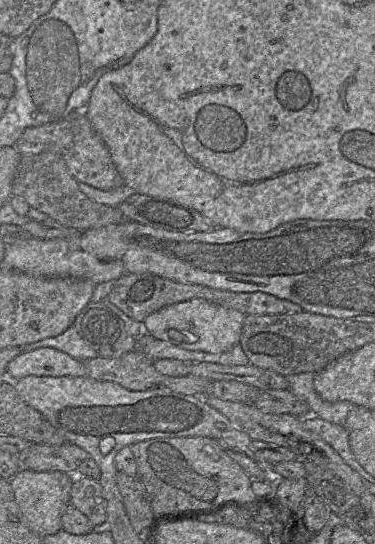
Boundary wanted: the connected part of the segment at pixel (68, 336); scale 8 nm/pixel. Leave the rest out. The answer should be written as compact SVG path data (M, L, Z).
M74 325L59 335L19 347L22 347L23 353L39 347L52 347L83 362L99 356L98 352L80 335Z

